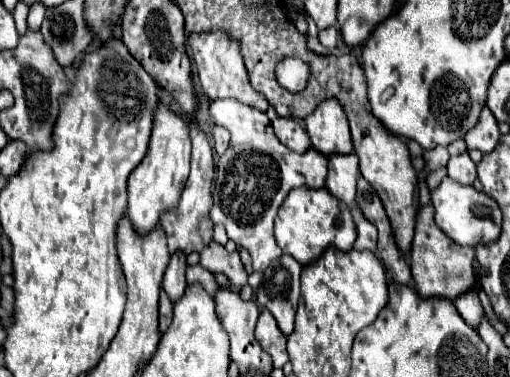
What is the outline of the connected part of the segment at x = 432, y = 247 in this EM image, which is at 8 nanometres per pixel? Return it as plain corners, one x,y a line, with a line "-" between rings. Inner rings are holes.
430,205
422,207
416,217
416,231
410,251
410,271
414,279
414,289
420,297
446,297
454,301
466,291
478,287
474,273
474,249
458,247
448,235
442,235
440,227
434,223
434,209

